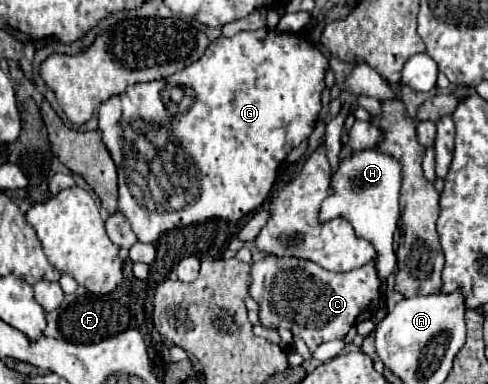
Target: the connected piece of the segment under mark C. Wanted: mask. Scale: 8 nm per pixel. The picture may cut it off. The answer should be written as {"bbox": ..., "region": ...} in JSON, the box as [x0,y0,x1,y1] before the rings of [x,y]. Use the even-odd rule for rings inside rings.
{"bbox":[250,255,380,351],"region":[[[268,255],[262,261],[252,263],[250,277],[252,277],[250,295],[260,305],[258,317],[260,317],[262,327],[264,329],[276,329],[276,331],[288,329],[288,331],[292,331],[294,337],[300,337],[312,351],[324,341],[342,339],[348,333],[348,329],[358,323],[358,317],[362,313],[364,313],[364,317],[368,317],[372,313],[370,309],[376,309],[374,303],[380,303],[380,279],[378,279],[374,261],[358,267],[358,269],[352,269],[348,273],[332,273],[332,271],[318,267],[312,261],[302,261],[298,257]]]}

